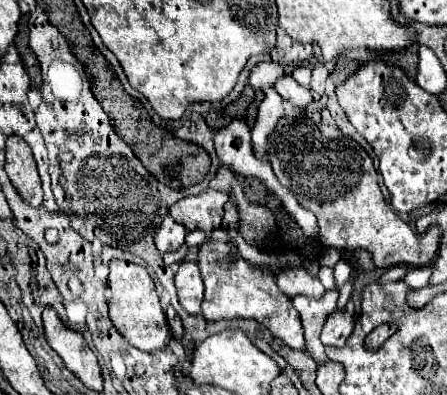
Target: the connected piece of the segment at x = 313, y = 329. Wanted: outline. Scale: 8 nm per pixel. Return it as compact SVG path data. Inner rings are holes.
M327 291L321 299L309 299L305 295L297 295L293 299L293 307L299 311L301 321L303 321L303 329L305 329L305 343L307 343L307 353L317 361L317 363L325 363L325 351L323 351L323 343L319 339L325 317L329 313L335 311L337 307L337 291Z

